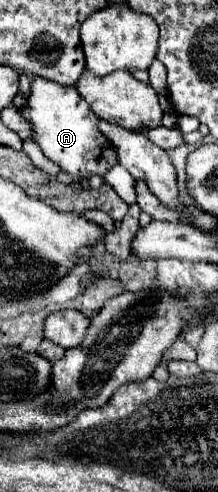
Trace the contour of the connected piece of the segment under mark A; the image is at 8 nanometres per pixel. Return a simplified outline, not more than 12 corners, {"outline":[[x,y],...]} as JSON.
{"outline":[[33,78],[21,114],[77,180],[117,158],[75,86]]}

